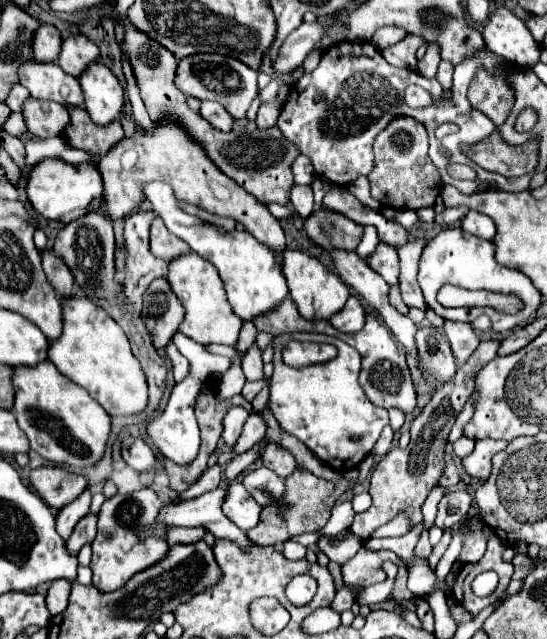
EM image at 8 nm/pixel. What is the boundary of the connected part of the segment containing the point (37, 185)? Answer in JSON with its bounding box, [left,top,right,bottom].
[27,160,105,224]

